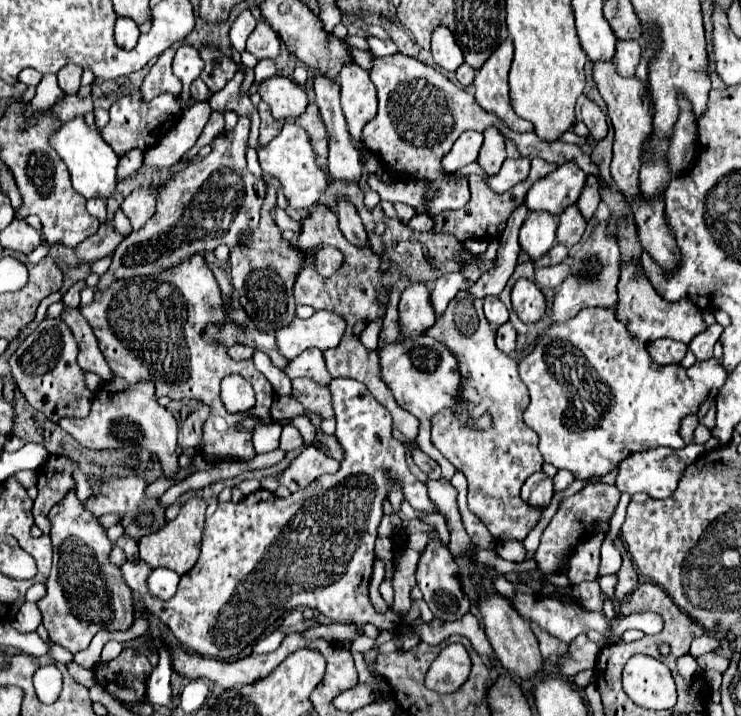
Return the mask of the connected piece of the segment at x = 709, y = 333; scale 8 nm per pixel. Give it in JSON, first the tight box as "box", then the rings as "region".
{"box":[689,324,723,360],"region":[[[713,324],[703,334],[699,332],[699,336],[695,336],[691,340],[689,348],[697,356],[697,360],[709,360],[709,358],[713,358],[713,346],[719,340],[721,332],[723,332],[723,326],[721,324]]]}

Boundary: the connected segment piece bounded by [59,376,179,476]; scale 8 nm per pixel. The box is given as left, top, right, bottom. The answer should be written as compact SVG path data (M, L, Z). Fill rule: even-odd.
M113 376L105 380L101 388L93 396L91 412L81 420L59 420L59 426L69 432L83 448L89 450L149 450L159 456L163 472L167 476L175 476L179 470L177 464L177 424L171 412L157 402L155 386L151 380L139 380L135 384Z

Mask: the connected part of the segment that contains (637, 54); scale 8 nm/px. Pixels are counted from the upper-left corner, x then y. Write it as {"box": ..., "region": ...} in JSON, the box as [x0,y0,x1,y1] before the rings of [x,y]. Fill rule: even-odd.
{"box":[615,40,641,76],"region":[[[619,40],[617,42],[615,64],[617,64],[619,74],[633,76],[639,60],[641,60],[641,46],[637,40]]]}

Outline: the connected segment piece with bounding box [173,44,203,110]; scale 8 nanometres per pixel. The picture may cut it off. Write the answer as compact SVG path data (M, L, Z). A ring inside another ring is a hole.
M183 44L177 48L175 60L173 60L173 74L183 82L181 94L179 95L180 101L185 108L188 108L188 101L191 97L190 86L195 78L199 78L203 70L203 60L197 48Z

